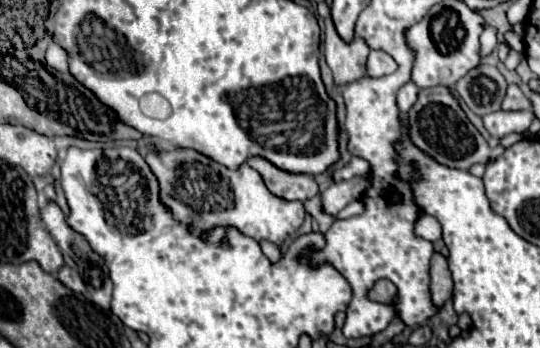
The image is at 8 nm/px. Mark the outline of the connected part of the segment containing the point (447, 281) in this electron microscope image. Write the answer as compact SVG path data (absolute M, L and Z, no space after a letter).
M433 253L431 257L431 295L437 307L441 307L453 295L453 279L449 273L449 265L441 253Z

